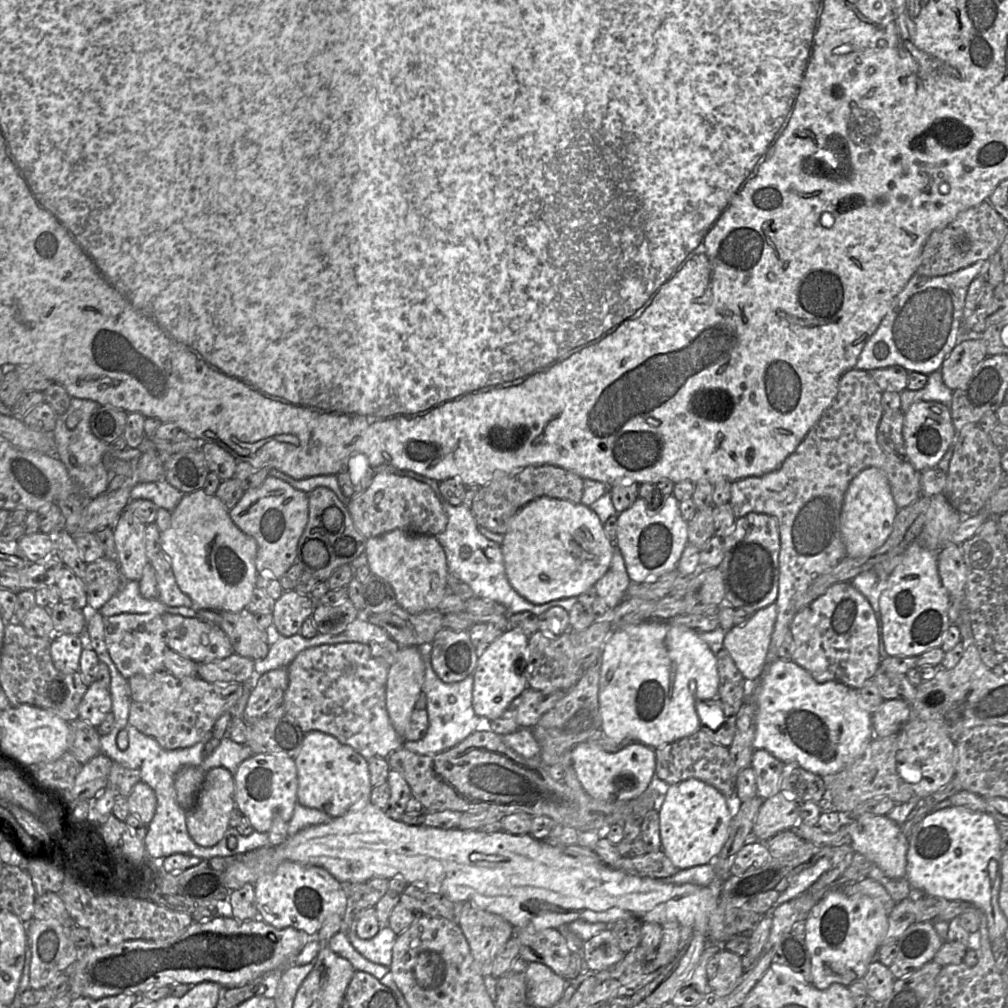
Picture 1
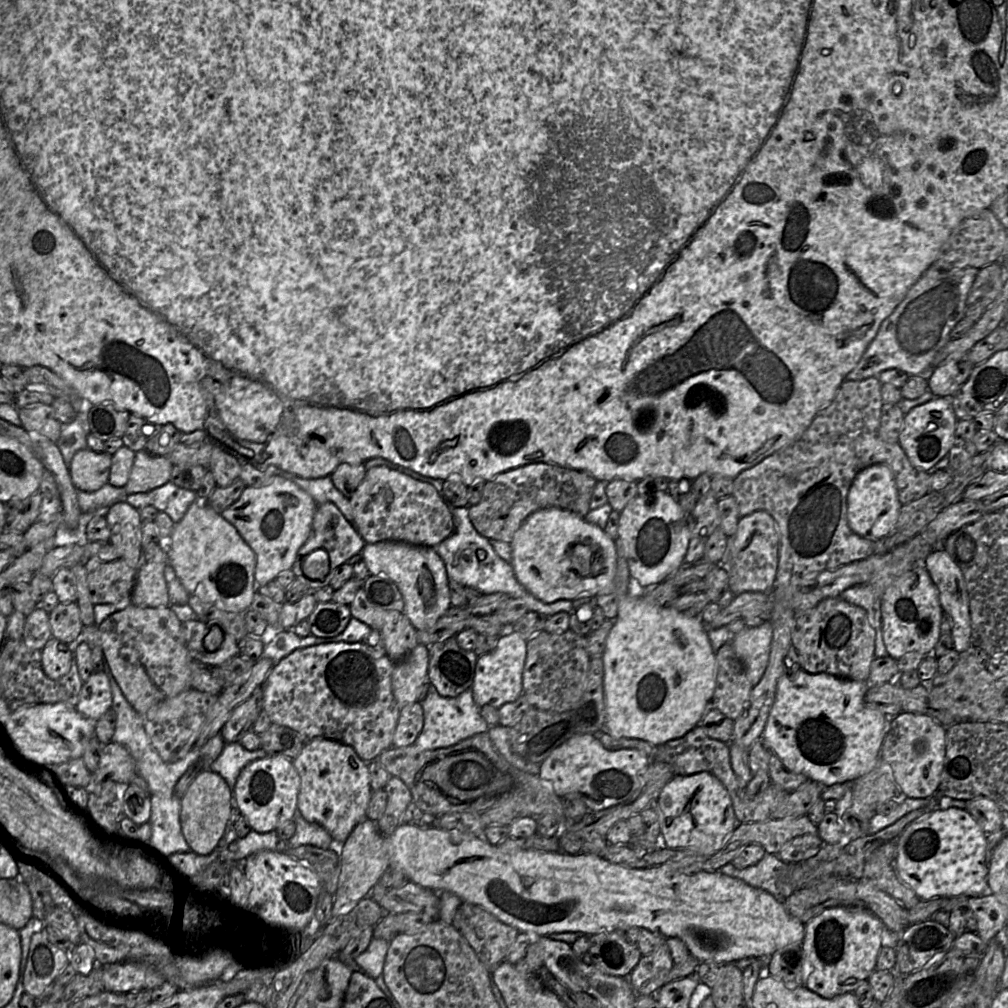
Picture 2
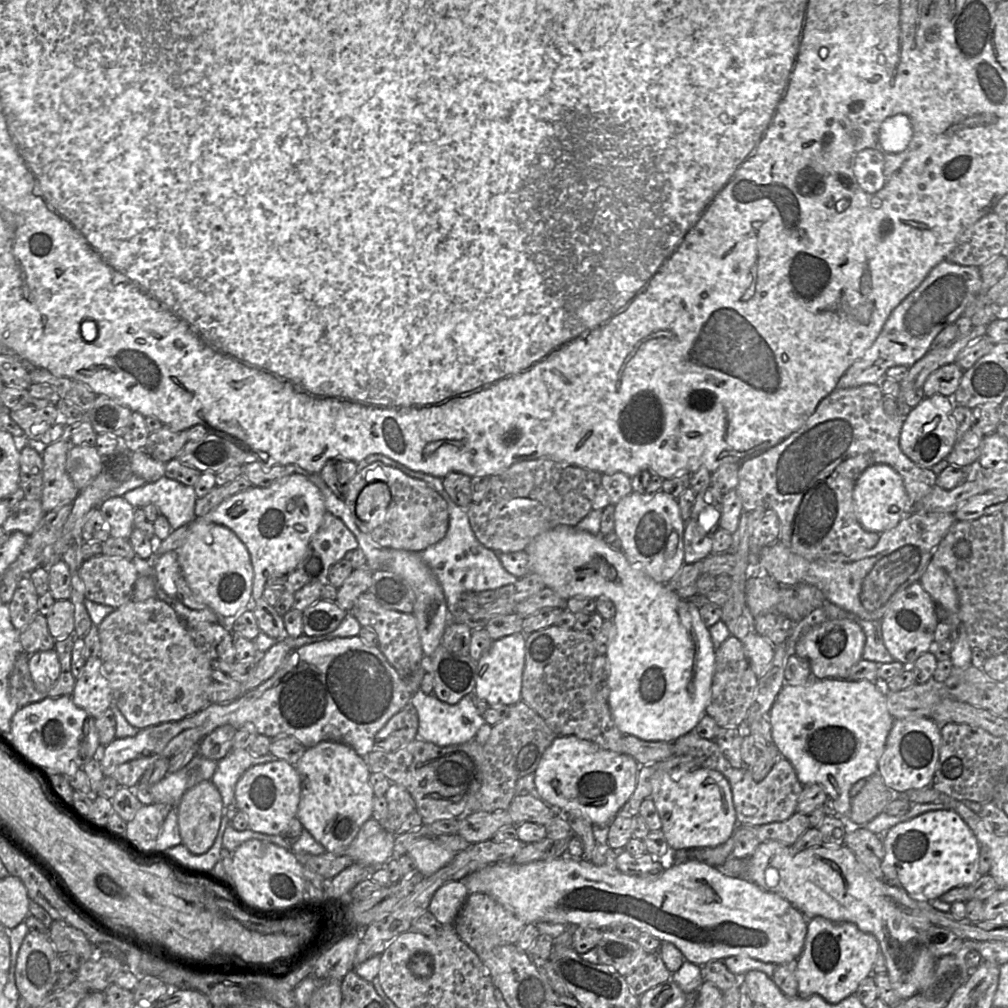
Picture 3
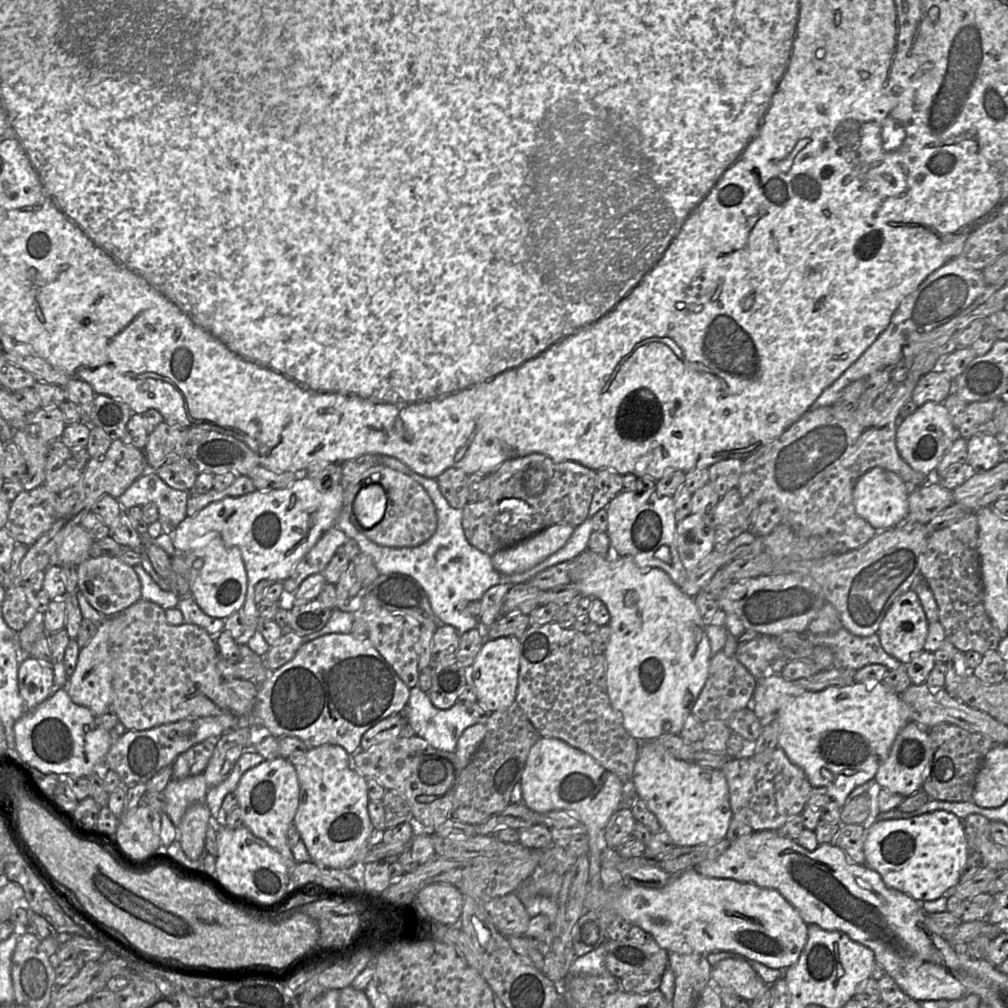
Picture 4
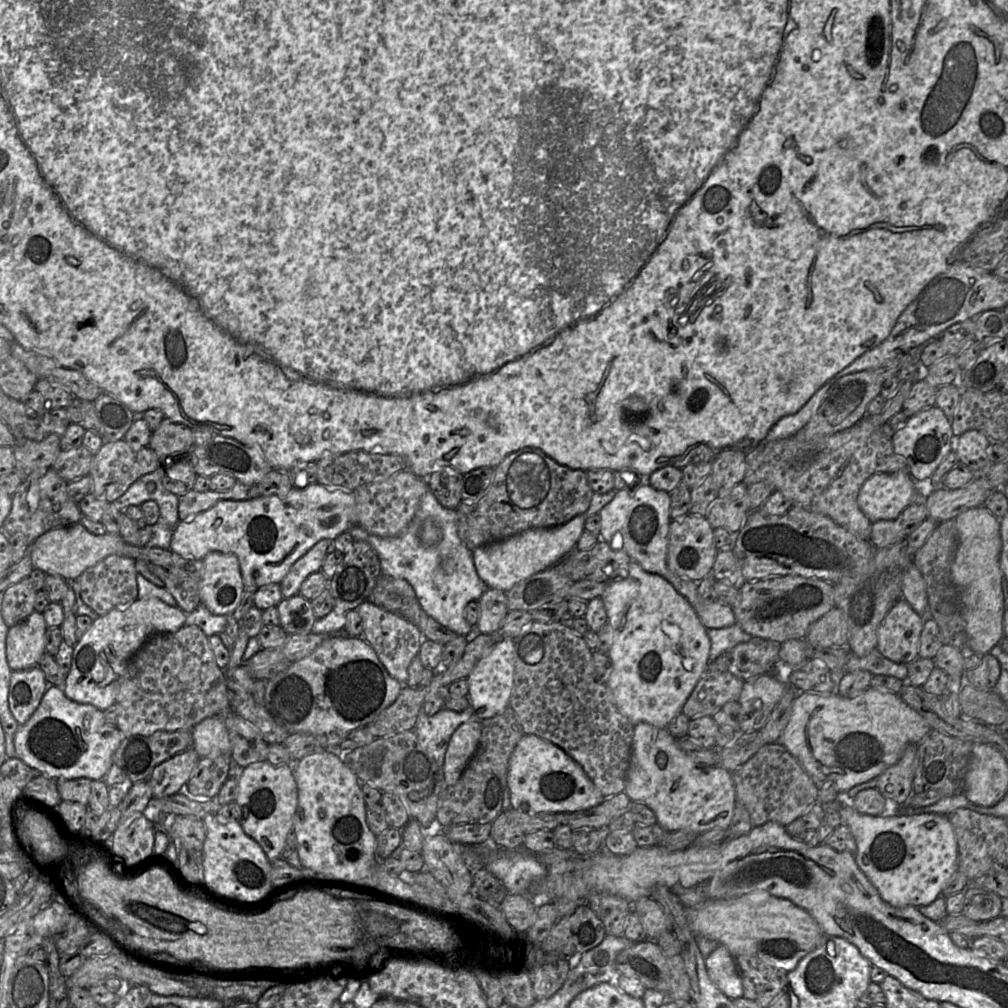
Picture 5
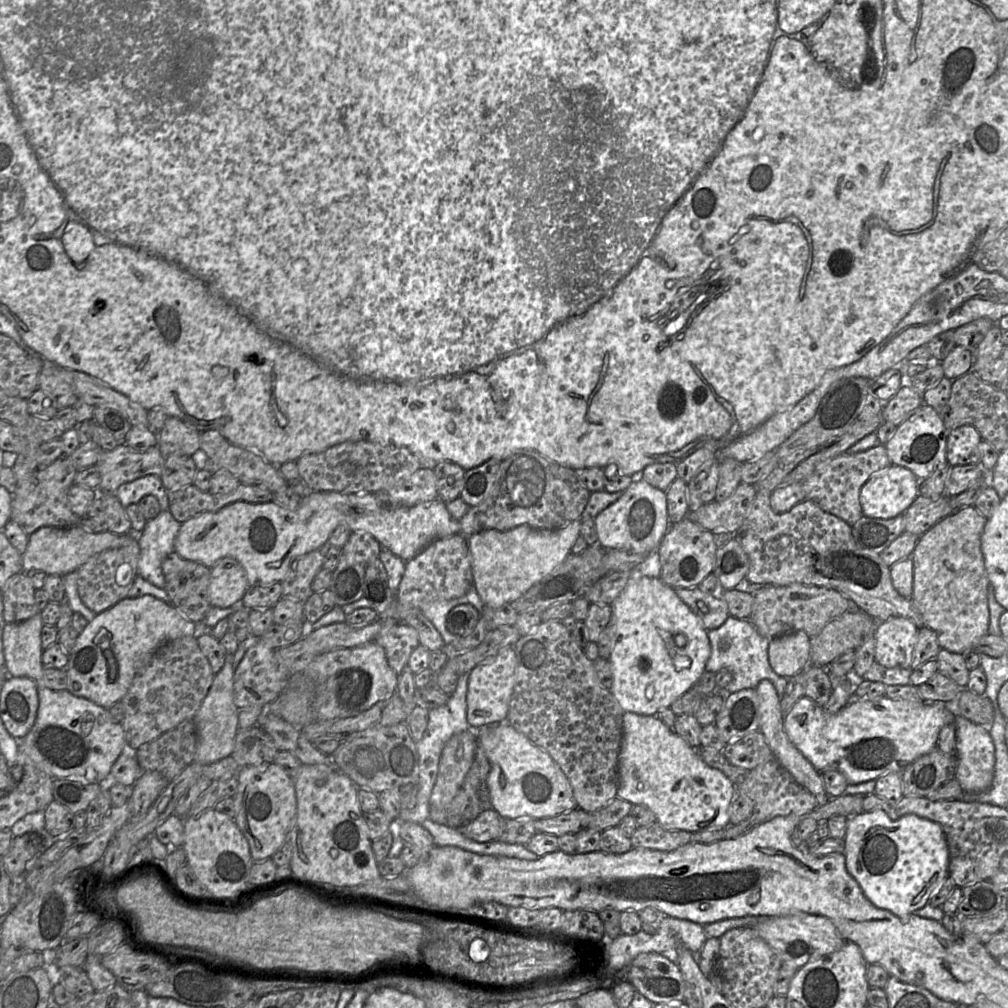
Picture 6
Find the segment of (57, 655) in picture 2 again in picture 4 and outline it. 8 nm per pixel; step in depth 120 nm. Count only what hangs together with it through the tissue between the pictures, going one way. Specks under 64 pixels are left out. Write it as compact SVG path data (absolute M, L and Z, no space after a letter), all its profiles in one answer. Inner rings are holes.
M25 657L20 662L18 686L26 712L34 709L50 697L53 678L51 663L41 662L33 657Z

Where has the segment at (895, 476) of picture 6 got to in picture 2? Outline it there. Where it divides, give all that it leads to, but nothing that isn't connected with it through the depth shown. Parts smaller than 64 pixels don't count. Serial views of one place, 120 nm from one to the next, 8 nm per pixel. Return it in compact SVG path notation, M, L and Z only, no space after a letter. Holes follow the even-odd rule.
M874 464L861 470L854 478L847 499L847 519L850 529L871 541L886 537L894 528L902 507L898 499L895 478L891 469Z

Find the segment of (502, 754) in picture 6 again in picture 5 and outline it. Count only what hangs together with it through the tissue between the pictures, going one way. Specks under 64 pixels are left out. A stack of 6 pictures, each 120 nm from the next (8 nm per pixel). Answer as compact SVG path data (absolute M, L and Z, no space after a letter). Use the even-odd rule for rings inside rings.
M524 734L511 754L507 782L511 808L528 814L583 811L605 799L581 765L562 748L533 734Z

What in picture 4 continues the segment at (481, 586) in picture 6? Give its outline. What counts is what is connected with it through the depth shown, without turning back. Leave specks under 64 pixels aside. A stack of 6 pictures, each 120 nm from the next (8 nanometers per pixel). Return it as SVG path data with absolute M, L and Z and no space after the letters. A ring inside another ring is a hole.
M552 525L522 542L491 556L494 568L501 575L522 573L544 561L568 542L575 527Z

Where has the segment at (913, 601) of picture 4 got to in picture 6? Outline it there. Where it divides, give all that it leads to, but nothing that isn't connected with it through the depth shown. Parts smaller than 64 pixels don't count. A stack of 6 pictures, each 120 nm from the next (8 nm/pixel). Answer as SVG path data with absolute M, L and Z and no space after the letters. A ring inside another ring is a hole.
M903 617L877 622L875 662L887 668L910 668L918 630L911 620Z

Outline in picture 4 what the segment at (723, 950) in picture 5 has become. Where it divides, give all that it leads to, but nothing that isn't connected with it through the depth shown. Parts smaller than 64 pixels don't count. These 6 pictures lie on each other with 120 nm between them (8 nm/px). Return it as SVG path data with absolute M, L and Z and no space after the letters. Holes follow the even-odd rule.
M743 957L719 961L711 971L716 988L732 988L743 1000L752 1002L767 985Z

